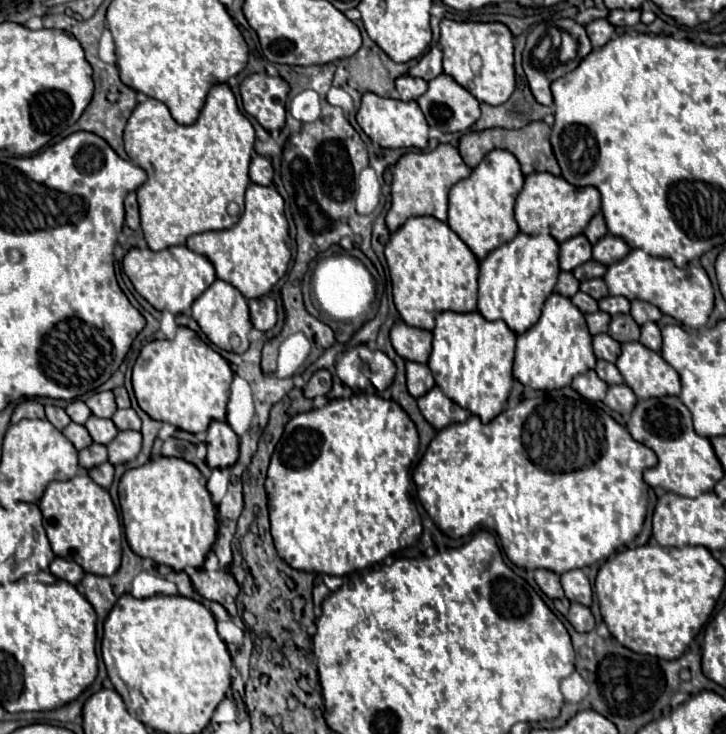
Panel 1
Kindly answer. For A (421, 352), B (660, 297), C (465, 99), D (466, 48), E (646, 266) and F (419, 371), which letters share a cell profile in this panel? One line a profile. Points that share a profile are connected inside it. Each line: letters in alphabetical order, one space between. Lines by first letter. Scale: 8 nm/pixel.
A
B E
C
D
F

